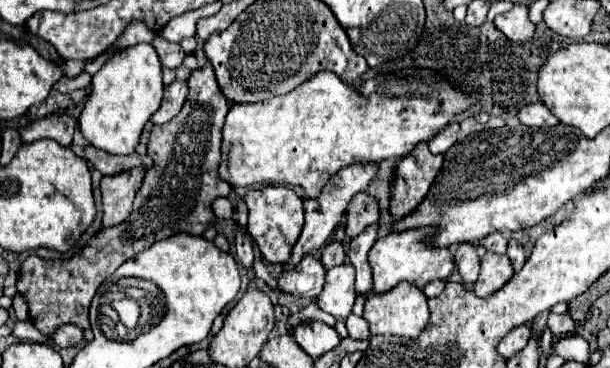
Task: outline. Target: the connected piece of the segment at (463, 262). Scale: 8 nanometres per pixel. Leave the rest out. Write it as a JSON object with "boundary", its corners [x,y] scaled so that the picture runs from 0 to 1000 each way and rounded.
{"boundary":[[[777,660],[748,666],[744,704],[748,704],[748,731],[757,747],[761,769],[777,769],[787,736],[787,698],[780,688],[780,666]]]}

